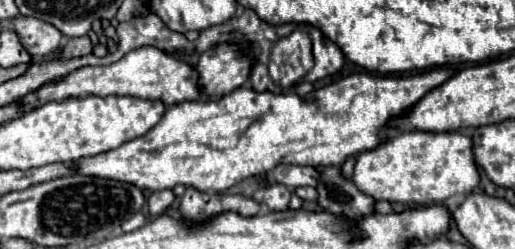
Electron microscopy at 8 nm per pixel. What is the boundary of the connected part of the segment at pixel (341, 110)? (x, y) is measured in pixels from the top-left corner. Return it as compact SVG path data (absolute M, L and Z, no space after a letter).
M431 69L407 77L353 73L331 85L315 89L303 97L297 93L285 93L285 95L275 95L269 91L257 93L251 87L239 87L221 99L197 99L197 101L177 103L169 107L163 119L143 137L123 143L113 151L93 155L93 157L83 157L71 163L71 167L79 175L115 179L115 181L131 183L139 189L163 191L163 189L173 189L175 185L187 185L209 193L225 191L231 185L255 175L265 175L269 173L269 169L277 167L279 163L339 167L349 155L357 155L361 151L377 147L389 133L387 121L391 117L403 115L425 93L445 83L451 75L453 71L449 69Z

